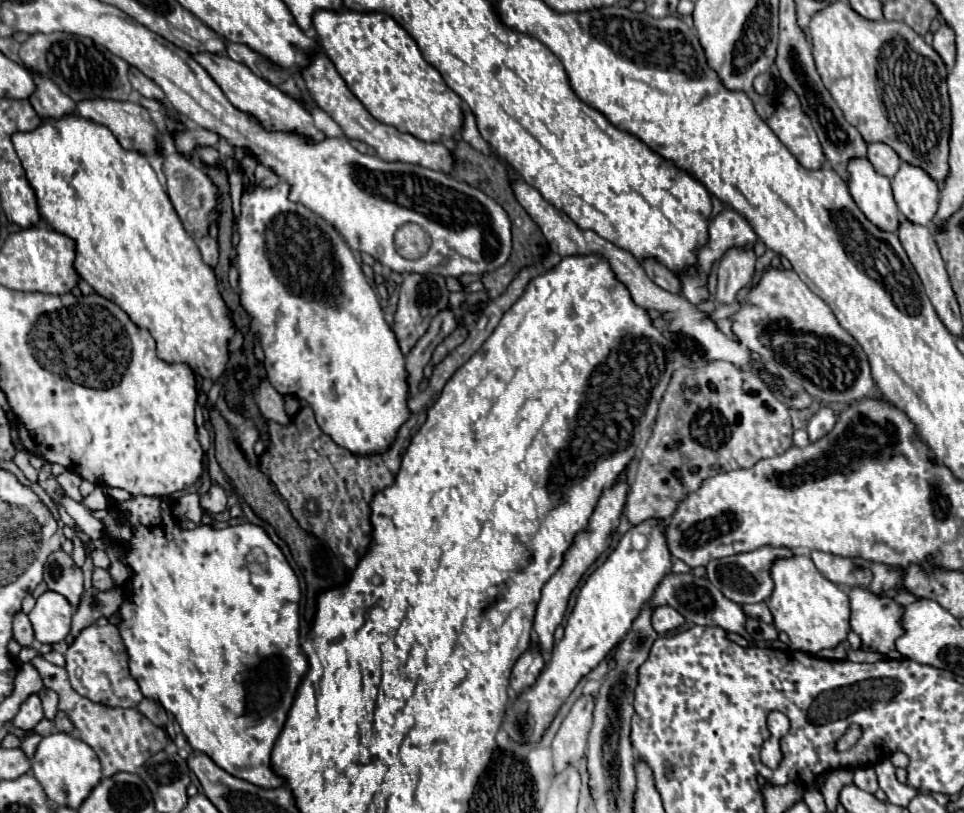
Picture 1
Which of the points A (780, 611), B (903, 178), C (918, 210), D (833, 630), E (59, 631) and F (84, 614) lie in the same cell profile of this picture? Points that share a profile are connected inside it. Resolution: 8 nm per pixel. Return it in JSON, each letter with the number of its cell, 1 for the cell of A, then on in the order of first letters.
{"A":1,"B":2,"C":2,"D":1,"E":3,"F":4}

